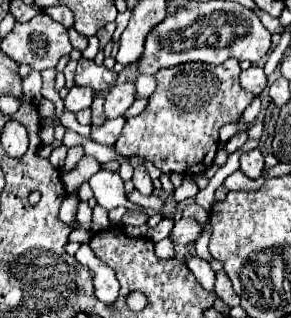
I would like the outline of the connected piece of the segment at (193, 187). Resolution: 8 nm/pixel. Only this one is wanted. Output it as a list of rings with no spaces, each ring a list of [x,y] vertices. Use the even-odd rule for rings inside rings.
[[[185,176],[185,180],[183,180],[183,184],[179,186],[179,188],[175,188],[175,200],[177,202],[183,202],[183,200],[187,200],[187,198],[195,198],[195,194],[199,192],[199,188],[197,188],[197,184],[193,182],[193,178],[189,178],[189,176]]]

